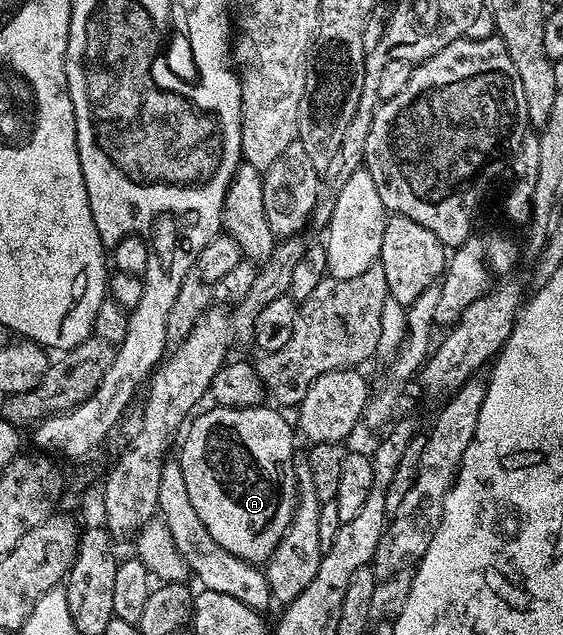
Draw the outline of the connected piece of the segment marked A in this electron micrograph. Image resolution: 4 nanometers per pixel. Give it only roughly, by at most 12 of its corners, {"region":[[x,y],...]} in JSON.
{"region":[[211,407],[178,453],[218,546],[259,566],[298,500],[294,425]]}

